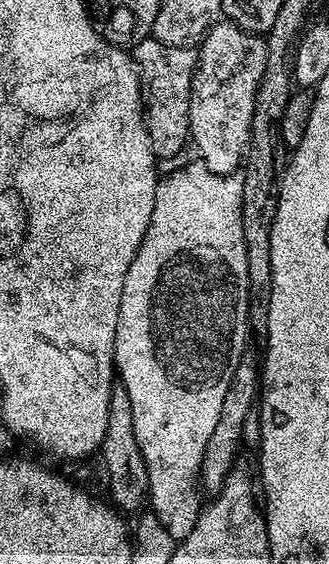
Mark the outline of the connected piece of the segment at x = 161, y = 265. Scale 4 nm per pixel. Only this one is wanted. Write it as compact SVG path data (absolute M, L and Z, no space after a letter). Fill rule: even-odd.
M201 162L186 164L175 172L161 177L156 190L156 206L152 206L152 222L148 222L148 230L140 242L140 250L136 258L132 258L132 266L128 266L128 274L124 274L124 290L120 294L120 314L116 326L116 342L114 343L114 367L117 379L128 390L128 402L132 402L132 430L136 430L136 442L140 446L140 454L146 467L146 490L148 504L164 529L177 542L188 538L198 521L200 503L199 489L196 485L200 480L200 469L204 458L204 446L208 446L208 438L212 438L212 429L220 418L220 406L224 406L224 394L228 394L228 382L232 382L232 374L236 374L236 366L242 357L242 351L248 346L248 321L250 318L250 283L248 282L248 254L244 250L244 226L240 226L240 210L244 198L244 182L241 175L221 176L212 174L208 166Z

